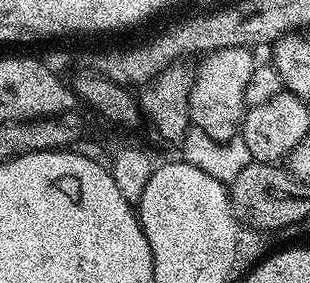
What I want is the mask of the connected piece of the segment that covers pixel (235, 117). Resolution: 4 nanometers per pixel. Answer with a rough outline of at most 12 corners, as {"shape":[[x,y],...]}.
{"shape":[[246,47],[202,56],[191,81],[191,121],[219,143],[236,138]]}

